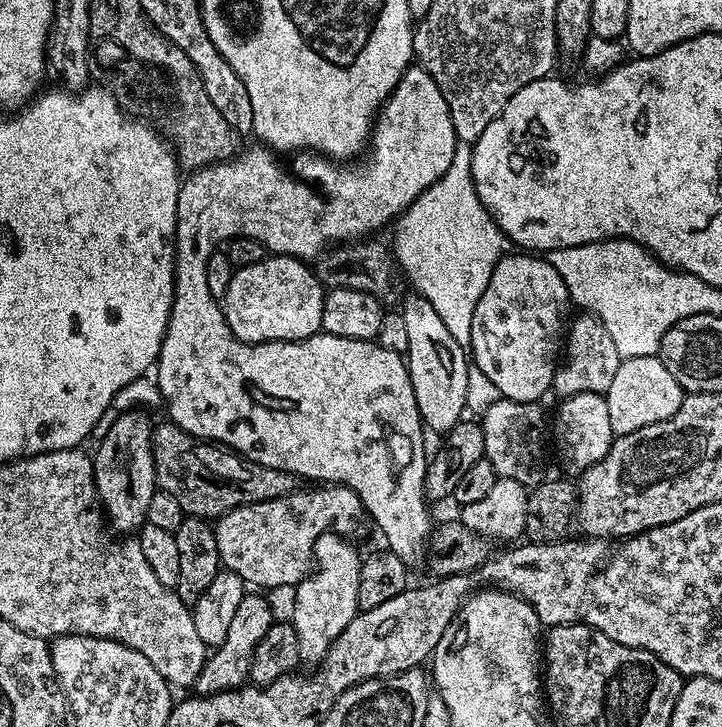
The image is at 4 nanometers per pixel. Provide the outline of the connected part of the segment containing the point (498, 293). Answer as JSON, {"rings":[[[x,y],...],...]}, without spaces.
{"rings":[[[540,254],[520,255],[524,256],[504,256],[497,264],[495,261],[491,265],[486,290],[482,298],[478,298],[478,306],[474,306],[470,356],[475,371],[477,368],[500,391],[498,393],[503,399],[535,404],[543,401],[544,395],[549,395],[552,379],[556,376],[558,353],[562,348],[560,339],[566,328],[564,311],[570,308],[570,301],[566,282],[562,282],[562,274],[558,274],[551,259],[543,260]]]}

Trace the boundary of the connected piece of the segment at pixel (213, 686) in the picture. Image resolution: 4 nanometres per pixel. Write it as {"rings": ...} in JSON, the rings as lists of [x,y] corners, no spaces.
{"rings":[[[249,591],[234,613],[234,619],[226,638],[220,644],[211,649],[208,660],[202,666],[194,685],[197,693],[209,696],[215,692],[229,692],[231,688],[243,688],[248,680],[250,662],[254,658],[254,646],[262,642],[262,634],[270,630],[274,622],[272,608],[268,600],[259,591]]]}

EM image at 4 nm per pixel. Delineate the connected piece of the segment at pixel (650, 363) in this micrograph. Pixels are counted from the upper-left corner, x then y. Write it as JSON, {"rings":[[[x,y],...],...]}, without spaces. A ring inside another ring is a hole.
{"rings":[[[659,355],[621,359],[618,374],[614,374],[614,382],[610,382],[610,390],[606,393],[614,436],[634,434],[634,430],[642,430],[642,426],[654,426],[654,422],[670,418],[678,406],[682,406],[685,395],[684,388],[678,386],[674,374],[666,370]]]}

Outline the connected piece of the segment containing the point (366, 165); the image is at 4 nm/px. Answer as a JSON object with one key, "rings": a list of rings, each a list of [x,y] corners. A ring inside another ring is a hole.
{"rings":[[[410,66],[405,70],[404,77],[398,82],[392,95],[388,97],[380,115],[376,117],[376,123],[372,126],[370,143],[363,158],[356,158],[351,162],[316,158],[313,159],[316,161],[312,164],[312,173],[309,176],[295,176],[290,169],[283,168],[275,160],[277,157],[273,149],[267,146],[255,146],[256,148],[248,148],[245,152],[237,151],[231,158],[221,160],[218,164],[207,164],[204,168],[189,171],[183,177],[176,203],[176,265],[174,266],[172,309],[166,326],[166,334],[162,338],[160,354],[156,357],[154,365],[154,379],[160,388],[163,407],[168,407],[168,416],[176,423],[175,427],[179,431],[188,432],[197,440],[207,440],[217,446],[227,446],[244,459],[253,460],[262,466],[270,466],[274,470],[286,470],[301,481],[320,480],[316,482],[323,482],[328,486],[340,485],[356,492],[358,498],[364,503],[364,509],[371,523],[376,523],[380,527],[381,534],[388,539],[386,548],[396,554],[407,566],[425,563],[426,549],[429,545],[429,536],[434,529],[434,521],[432,522],[432,516],[428,513],[430,504],[424,494],[424,479],[429,463],[429,457],[426,454],[424,456],[426,429],[424,421],[420,418],[418,402],[414,398],[414,386],[410,382],[405,357],[394,350],[383,348],[376,340],[338,338],[327,334],[317,334],[305,340],[271,340],[265,344],[248,344],[245,340],[239,340],[232,335],[224,317],[223,307],[210,294],[210,286],[206,286],[206,262],[212,252],[217,251],[221,245],[233,240],[236,236],[254,238],[262,242],[269,253],[277,256],[293,256],[295,260],[305,262],[315,261],[329,246],[340,246],[345,242],[356,242],[361,238],[371,237],[383,224],[391,225],[430,185],[438,182],[442,174],[446,174],[446,169],[450,167],[450,162],[454,159],[457,143],[454,122],[450,118],[450,106],[446,106],[446,98],[442,98],[442,90],[438,90],[438,82],[430,78],[425,68]]]}

